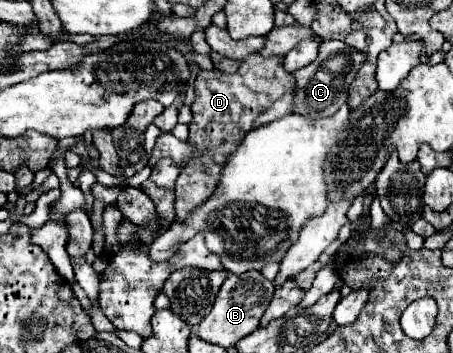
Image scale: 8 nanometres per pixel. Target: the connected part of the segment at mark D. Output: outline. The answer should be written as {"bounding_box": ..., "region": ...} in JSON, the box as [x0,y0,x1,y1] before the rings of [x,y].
{"bounding_box":[176,53,294,221],"region":[[[254,53],[248,55],[244,59],[244,63],[240,65],[240,69],[232,75],[222,73],[222,71],[200,71],[198,79],[196,79],[196,99],[192,103],[192,121],[190,121],[190,143],[194,143],[194,147],[198,147],[198,159],[194,159],[194,163],[190,163],[190,167],[184,167],[176,179],[176,219],[184,221],[186,215],[202,205],[216,189],[218,179],[220,179],[220,171],[226,163],[226,159],[230,157],[230,153],[236,151],[238,143],[244,139],[244,135],[252,129],[256,129],[258,125],[266,125],[270,121],[276,121],[284,115],[288,115],[294,109],[294,77],[284,69],[282,65],[284,57],[268,57],[262,59],[262,55]]]}

